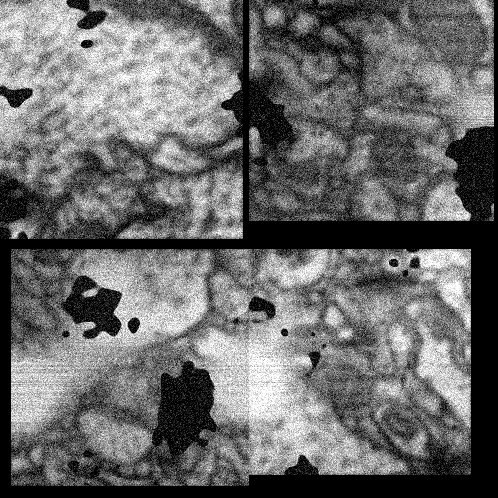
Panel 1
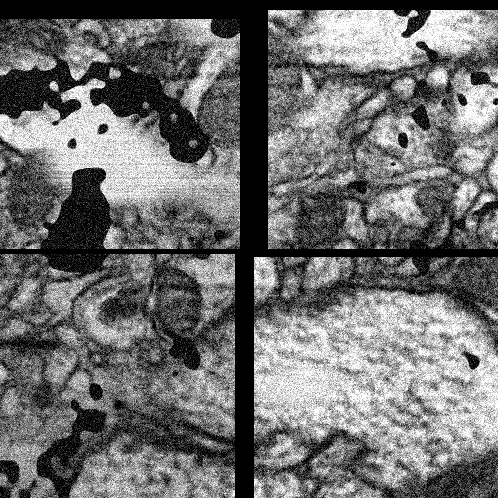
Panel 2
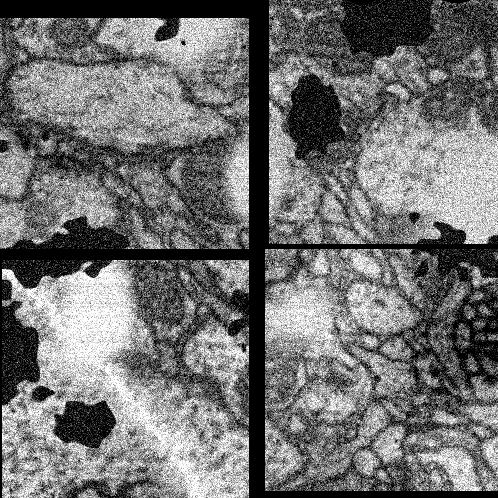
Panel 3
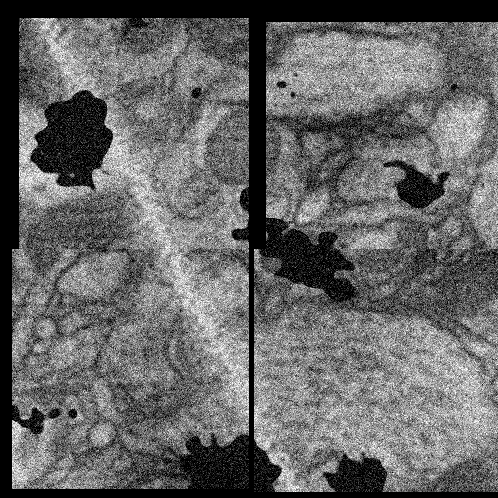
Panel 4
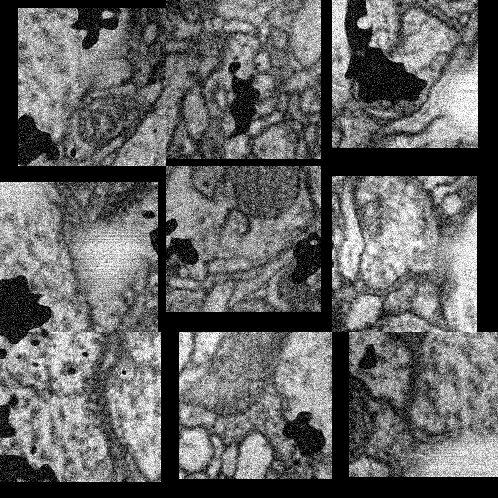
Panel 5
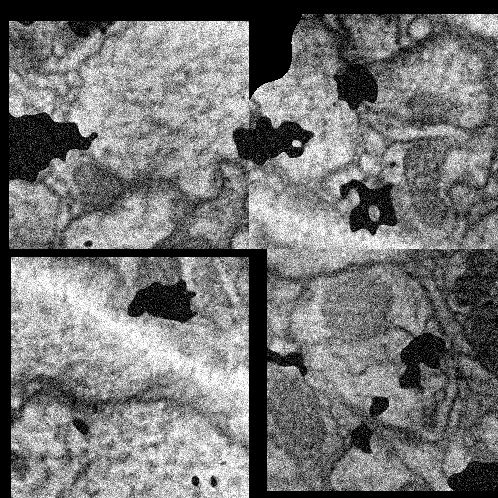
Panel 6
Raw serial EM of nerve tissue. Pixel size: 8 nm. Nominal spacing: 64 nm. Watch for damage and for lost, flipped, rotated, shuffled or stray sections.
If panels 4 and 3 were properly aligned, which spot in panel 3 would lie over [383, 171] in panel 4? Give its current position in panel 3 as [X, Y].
[78, 198]

